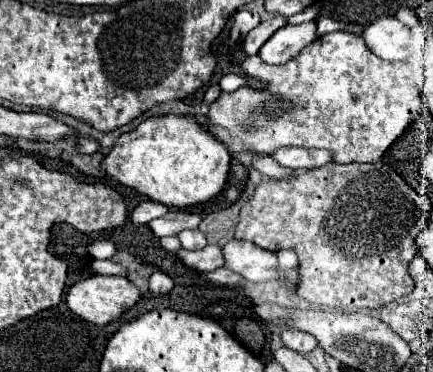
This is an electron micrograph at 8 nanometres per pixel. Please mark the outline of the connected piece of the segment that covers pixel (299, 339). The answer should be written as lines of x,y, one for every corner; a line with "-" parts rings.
286,330
282,334
282,342
286,348
296,350
296,352
310,352
316,348
316,338
308,332
300,332
300,330

